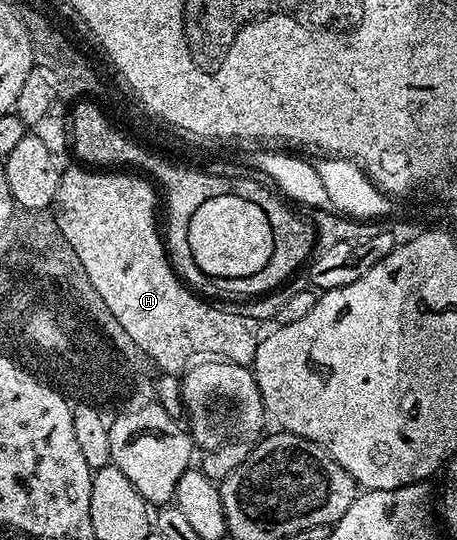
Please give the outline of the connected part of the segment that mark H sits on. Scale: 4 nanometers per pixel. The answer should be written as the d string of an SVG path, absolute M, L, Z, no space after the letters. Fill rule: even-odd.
M71 166L60 177L54 217L111 313L134 341L154 358L161 373L183 373L197 358L251 365L262 339L259 322L244 312L223 312L215 308L220 306L201 298L173 272L158 220L156 224L156 194L158 196L157 189L143 175L128 170L89 170L84 166Z

